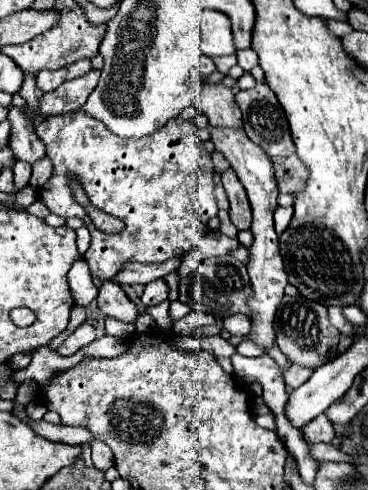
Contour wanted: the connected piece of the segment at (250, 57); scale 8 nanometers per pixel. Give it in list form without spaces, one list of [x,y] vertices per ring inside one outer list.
[[[249,48],[249,50],[239,50],[239,52],[237,52],[237,64],[239,64],[245,72],[249,72],[253,66],[259,64],[259,60],[257,60],[257,54]]]

